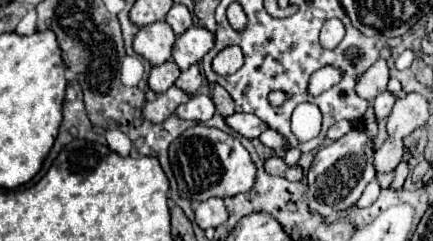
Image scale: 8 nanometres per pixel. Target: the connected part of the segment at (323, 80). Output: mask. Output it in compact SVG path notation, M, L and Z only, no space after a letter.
M324 67L324 69L320 69L320 71L316 71L316 73L312 75L308 91L310 91L312 95L320 95L322 91L326 91L328 87L332 87L338 83L341 77L342 73L341 71L338 71L338 69L332 69L332 67Z

